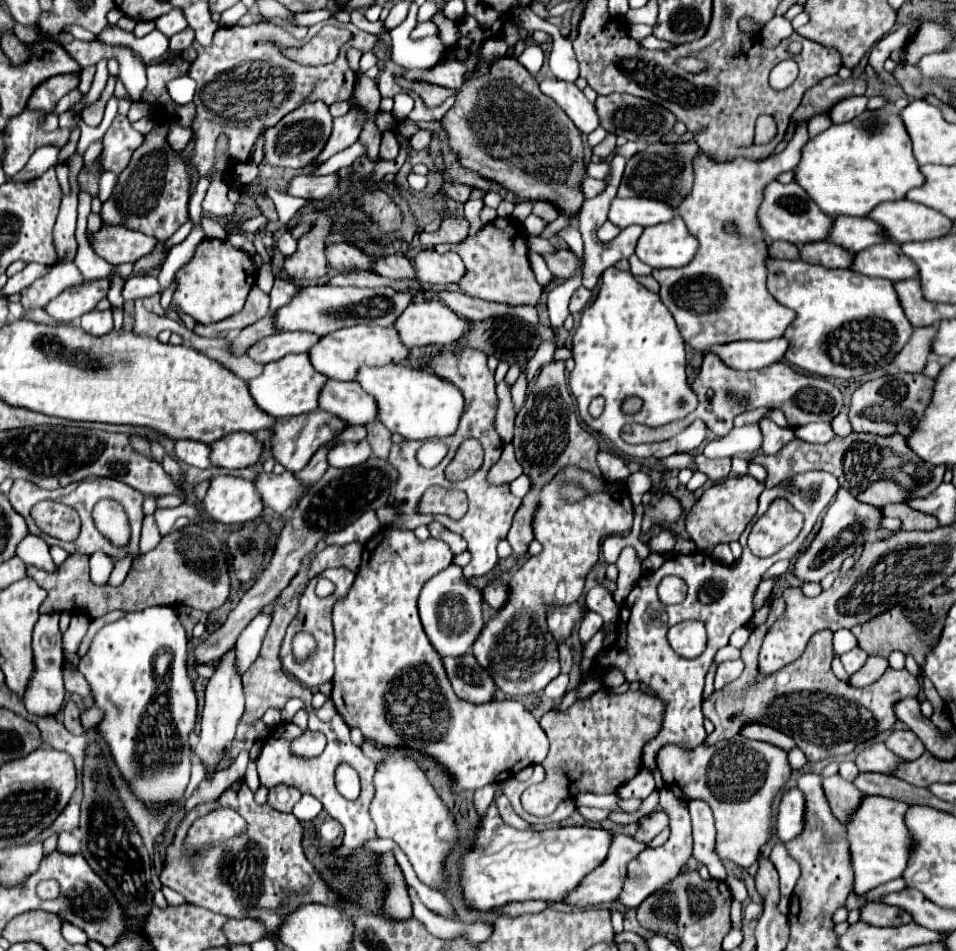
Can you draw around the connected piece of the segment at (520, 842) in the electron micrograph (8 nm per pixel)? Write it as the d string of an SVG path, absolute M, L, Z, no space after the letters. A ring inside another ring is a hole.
M496 802L478 822L472 848L460 856L460 896L468 910L492 910L508 902L550 900L562 902L580 880L600 866L608 854L611 833L589 826L548 830L516 830L502 822Z

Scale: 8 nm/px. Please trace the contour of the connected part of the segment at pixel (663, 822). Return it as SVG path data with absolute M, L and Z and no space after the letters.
M654 810L650 816L640 820L640 828L636 832L636 840L640 842L650 842L656 834L660 834L668 826L668 814L664 810Z

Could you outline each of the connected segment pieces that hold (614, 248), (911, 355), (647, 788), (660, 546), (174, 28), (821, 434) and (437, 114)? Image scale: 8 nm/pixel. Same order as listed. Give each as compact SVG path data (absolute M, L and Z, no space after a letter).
M594 198L584 200L580 210L580 228L582 228L582 240L584 240L584 280L582 284L592 290L598 284L598 278L602 272L610 266L614 266L622 258L630 258L634 254L636 242L642 234L640 226L630 226L624 232L618 234L612 242L600 242L594 228Z
M934 326L928 328L914 328L910 342L900 350L900 354L890 364L890 372L909 372L916 374L922 372L926 366L926 360L930 356L932 338L936 334Z
M642 768L630 782L626 782L624 786L618 788L618 796L620 798L632 798L634 796L634 798L644 800L652 794L652 790L654 790L654 776L650 770Z
M662 530L660 534L656 534L656 536L652 536L650 540L648 540L648 550L650 552L654 552L654 554L662 554L662 552L672 552L672 548L674 548L674 536L672 536L672 532L668 532L668 530Z
M172 8L168 14L156 18L156 26L158 26L158 30L160 30L162 34L174 36L174 34L186 30L186 28L188 28L188 22L186 22L186 16L182 14L182 10Z
M810 424L810 426L800 426L798 430L794 430L796 438L806 440L806 442L826 442L834 438L834 432L830 428L830 424Z
M408 92L408 94L414 98L414 110L412 110L410 116L408 116L412 122L440 122L440 120L444 118L444 114L446 114L446 112L452 108L452 104L454 104L454 98L448 98L442 106L430 110L430 108L424 106L424 100L422 100L418 94L414 94L414 92Z

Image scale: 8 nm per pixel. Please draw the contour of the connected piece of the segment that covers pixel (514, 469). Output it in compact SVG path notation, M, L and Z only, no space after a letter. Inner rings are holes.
M506 444L500 460L488 472L488 482L490 484L510 484L520 474L522 474L522 466L518 464L518 460L514 456L514 448L512 448L512 444Z

